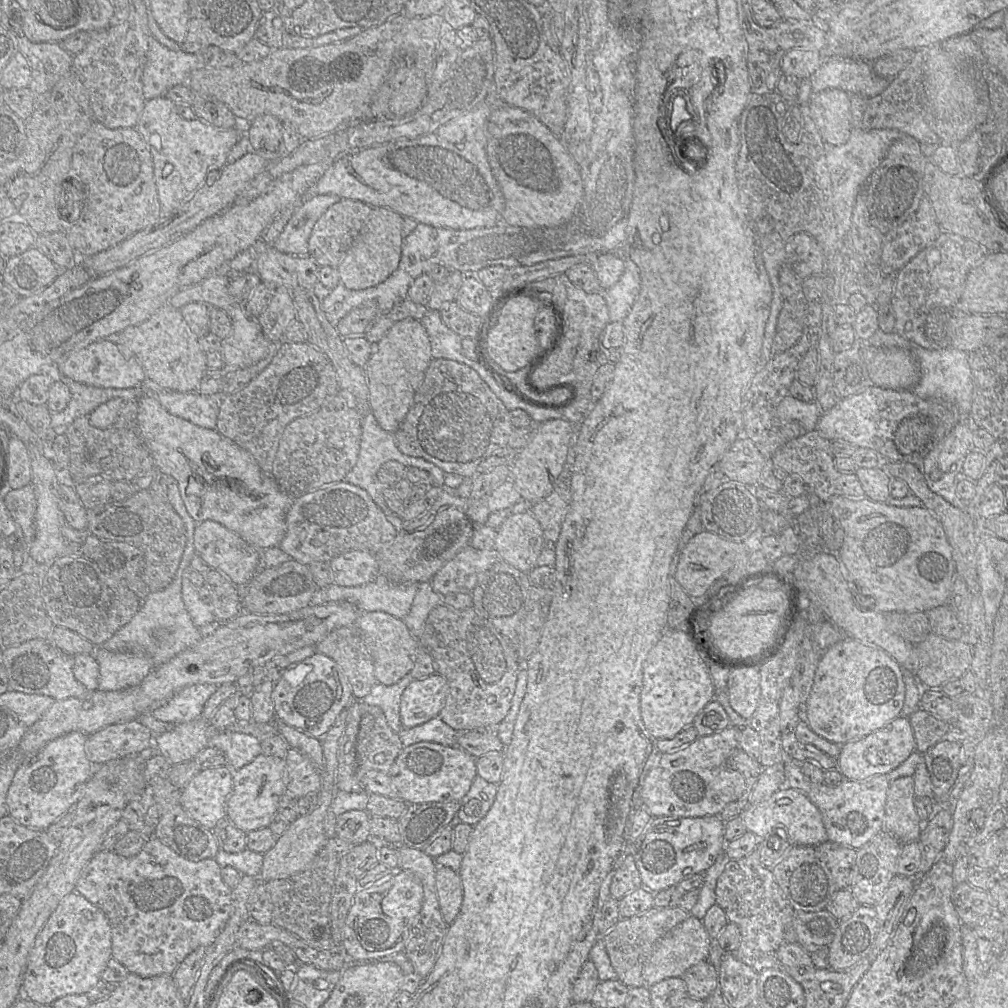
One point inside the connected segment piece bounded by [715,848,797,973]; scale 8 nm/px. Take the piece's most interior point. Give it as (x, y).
(746, 890)

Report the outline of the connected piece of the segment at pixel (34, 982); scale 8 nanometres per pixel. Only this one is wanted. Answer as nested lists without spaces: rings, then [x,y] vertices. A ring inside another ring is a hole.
[[[73,891],[60,902],[34,941],[22,994],[42,1005],[52,1005],[67,995],[86,995],[102,980],[102,973],[111,957],[111,929],[106,915]]]

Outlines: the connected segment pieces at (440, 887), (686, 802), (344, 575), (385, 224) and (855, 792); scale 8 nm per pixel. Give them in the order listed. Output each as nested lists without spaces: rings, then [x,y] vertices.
[[[436,865],[436,889],[444,921],[450,925],[460,912],[463,887],[458,872]]]
[[[729,725],[712,735],[698,736],[676,751],[662,753],[640,788],[642,807],[653,818],[719,815],[726,805],[736,801],[745,791],[743,774],[726,766],[726,759],[737,747],[737,727]]]
[[[347,551],[334,557],[329,563],[333,583],[339,586],[360,586],[379,575],[375,554],[367,551]]]
[[[372,208],[359,234],[338,265],[340,282],[350,290],[363,290],[385,281],[398,267],[403,241],[403,216],[385,208]]]
[[[786,754],[784,767],[789,787],[804,792],[819,809],[829,841],[857,850],[883,829],[884,805],[890,784],[886,775],[860,781],[843,779],[836,786],[828,786],[809,782],[802,772],[801,764]]]

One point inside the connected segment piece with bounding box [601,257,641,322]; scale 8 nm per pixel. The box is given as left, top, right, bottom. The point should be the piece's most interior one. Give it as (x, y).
(620, 298)

